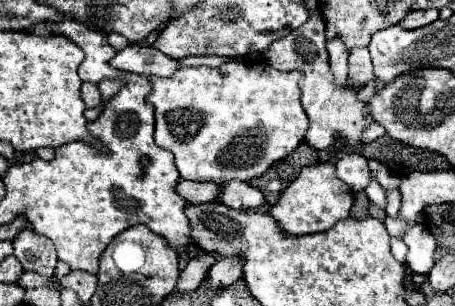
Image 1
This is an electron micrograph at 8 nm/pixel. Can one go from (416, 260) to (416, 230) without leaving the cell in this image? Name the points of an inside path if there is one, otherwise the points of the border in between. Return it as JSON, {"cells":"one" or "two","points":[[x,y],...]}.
{"cells":"one","points":[[415,245]]}

